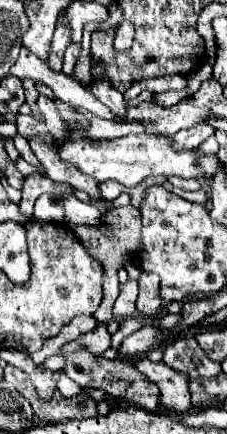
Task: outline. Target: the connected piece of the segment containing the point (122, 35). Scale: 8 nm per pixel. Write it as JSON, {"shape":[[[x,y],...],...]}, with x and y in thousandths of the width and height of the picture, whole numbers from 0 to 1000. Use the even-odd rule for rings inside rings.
{"shape":[[[551,46],[551,51],[515,65],[515,78],[507,78],[507,92],[498,92],[507,115],[559,120],[559,115],[586,106],[586,88],[595,88],[595,60]]]}

